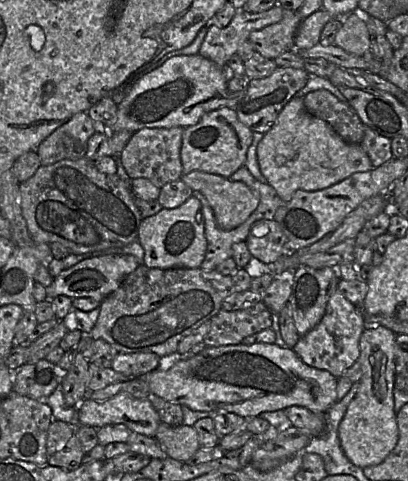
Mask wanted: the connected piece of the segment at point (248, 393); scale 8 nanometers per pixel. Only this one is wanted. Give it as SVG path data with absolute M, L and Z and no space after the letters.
M255 343L252 345L226 345L206 347L198 354L187 359L173 357L158 369L143 376L155 395L192 410L215 414L235 413L245 419L258 417L261 413L284 410L290 406L302 406L315 413L326 413L336 403L337 378L325 370L305 364L288 347L277 344Z

